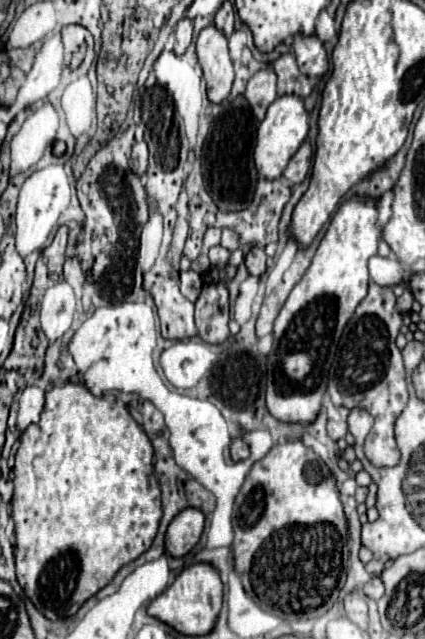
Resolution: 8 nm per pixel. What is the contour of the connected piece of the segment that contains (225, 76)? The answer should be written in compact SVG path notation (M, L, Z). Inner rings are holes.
M213 24L201 30L197 38L197 58L203 68L209 100L213 104L223 102L229 96L235 72L233 72L233 62L229 58L227 38Z

